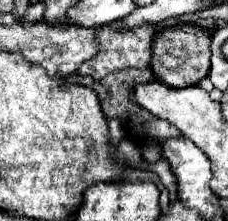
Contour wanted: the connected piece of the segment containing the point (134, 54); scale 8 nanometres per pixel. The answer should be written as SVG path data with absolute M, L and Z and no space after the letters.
M145 24L135 30L109 30L103 26L99 54L93 60L83 62L77 74L101 80L107 74L125 68L149 68L153 34L155 24Z

